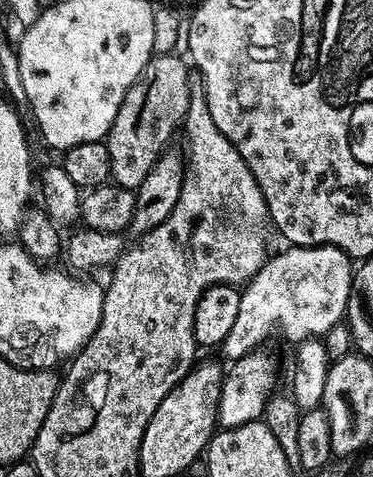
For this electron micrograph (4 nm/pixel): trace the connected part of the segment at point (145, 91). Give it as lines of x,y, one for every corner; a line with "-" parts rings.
179,53
156,54
142,68
138,80
128,89
122,104
118,108
118,116
114,116
114,124
108,129
107,143
110,152
111,181
117,186
125,186
128,190
135,191
146,180
150,168
160,155
165,153
168,141
172,133
181,129
184,117
188,111
188,99
190,97
190,85
188,86
188,70
190,66
187,61
179,58

